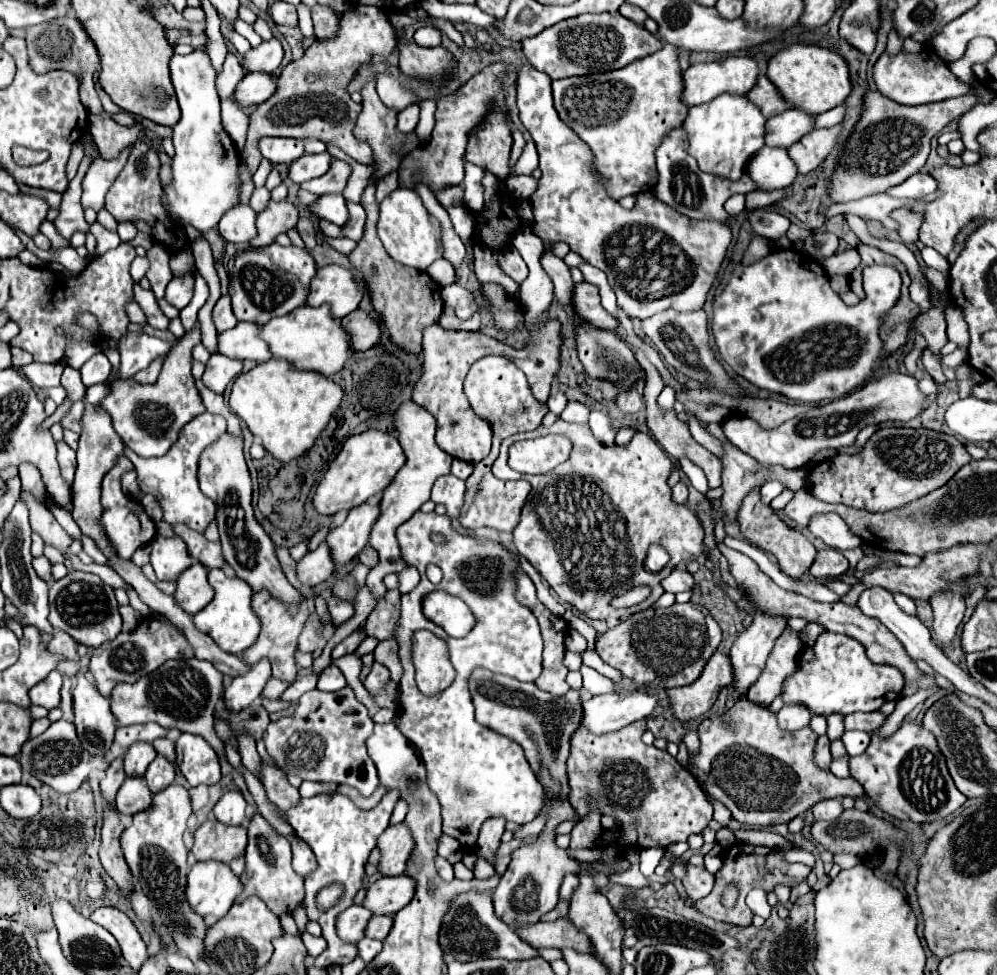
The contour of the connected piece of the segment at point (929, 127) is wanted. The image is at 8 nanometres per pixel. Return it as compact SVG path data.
M867 91L863 95L859 121L855 123L851 137L845 143L843 155L829 179L829 199L833 203L845 203L851 199L885 193L889 187L899 185L911 175L919 173L929 157L931 139L953 119L971 111L977 103L977 95L965 95L953 97L951 101L939 101L935 105L905 107L885 101L879 91Z

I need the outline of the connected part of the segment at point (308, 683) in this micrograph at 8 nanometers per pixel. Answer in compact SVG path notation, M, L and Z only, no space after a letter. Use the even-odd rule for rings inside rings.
M303 675L303 677L295 679L295 681L285 689L285 693L283 693L281 699L283 699L283 701L297 701L303 693L315 689L315 685L317 685L317 677L313 677L313 675Z

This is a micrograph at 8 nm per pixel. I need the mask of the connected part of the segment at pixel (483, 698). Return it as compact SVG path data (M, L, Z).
M483 667L473 669L473 673L469 675L469 691L475 705L475 719L481 725L517 741L525 749L525 757L531 763L533 771L537 771L537 767L545 763L551 769L555 781L559 781L561 785L559 797L567 799L569 783L567 783L565 761L569 755L569 739L573 731L579 727L579 721L583 717L579 691L571 689L563 697L551 697L551 693L537 689L535 683L515 681L509 675L491 673L489 669Z

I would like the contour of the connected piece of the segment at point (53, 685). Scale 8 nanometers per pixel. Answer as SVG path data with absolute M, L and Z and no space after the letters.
M51 671L47 679L43 679L41 683L29 689L29 697L33 705L53 709L53 707L59 707L59 697L61 697L59 691L61 691L61 675L59 671Z

